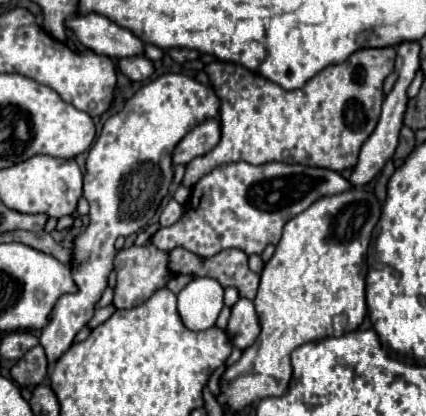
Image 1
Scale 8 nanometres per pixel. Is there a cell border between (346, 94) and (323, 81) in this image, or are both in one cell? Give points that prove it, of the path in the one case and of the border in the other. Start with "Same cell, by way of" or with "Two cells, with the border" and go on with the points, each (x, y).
Same cell, by way of (336, 83)

